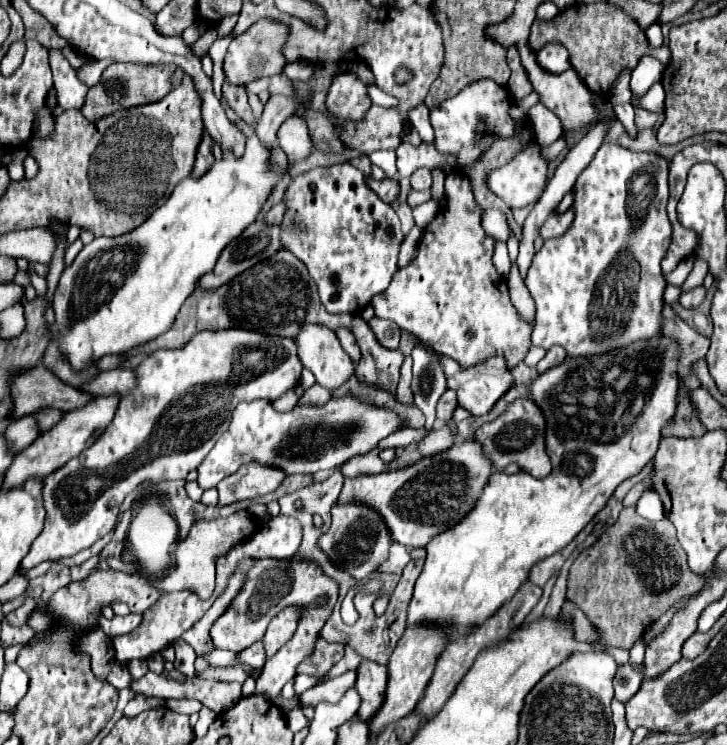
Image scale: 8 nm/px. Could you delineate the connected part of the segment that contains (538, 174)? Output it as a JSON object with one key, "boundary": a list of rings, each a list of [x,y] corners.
{"boundary":[[[527,142],[513,160],[509,160],[505,166],[495,168],[487,174],[487,186],[493,194],[497,194],[511,210],[520,209],[533,204],[539,194],[545,190],[545,182],[547,182],[547,166],[549,160],[541,154],[541,146],[537,142]]]}

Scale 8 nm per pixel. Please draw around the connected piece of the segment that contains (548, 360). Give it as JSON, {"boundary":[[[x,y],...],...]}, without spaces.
{"boundary":[[[553,346],[547,350],[547,356],[537,364],[537,372],[543,374],[545,370],[549,370],[551,366],[557,366],[559,362],[563,362],[567,358],[567,352],[563,346]]]}

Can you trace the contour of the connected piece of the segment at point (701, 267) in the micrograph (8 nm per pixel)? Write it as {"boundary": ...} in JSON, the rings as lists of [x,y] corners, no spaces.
{"boundary":[[[695,262],[695,266],[693,266],[691,274],[687,276],[687,280],[683,282],[681,290],[687,292],[687,290],[691,290],[691,288],[695,288],[695,286],[701,286],[705,274],[707,274],[707,264],[705,264],[705,262]]]}

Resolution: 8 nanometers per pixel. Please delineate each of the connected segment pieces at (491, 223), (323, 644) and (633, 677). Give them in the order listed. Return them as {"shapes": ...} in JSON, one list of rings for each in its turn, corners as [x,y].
{"shapes":[[[[485,210],[483,212],[483,230],[487,230],[487,234],[491,234],[495,240],[509,238],[509,226],[505,222],[505,216],[499,210]]],[[[323,638],[317,640],[315,644],[315,652],[311,656],[307,656],[299,666],[297,666],[297,674],[307,674],[313,678],[323,678],[333,664],[337,664],[343,658],[345,646],[339,642],[327,642]]],[[[619,666],[615,680],[613,680],[615,698],[619,702],[627,702],[627,698],[631,698],[631,694],[635,694],[639,690],[641,680],[643,680],[643,676],[637,670],[633,670],[631,666]]]]}

